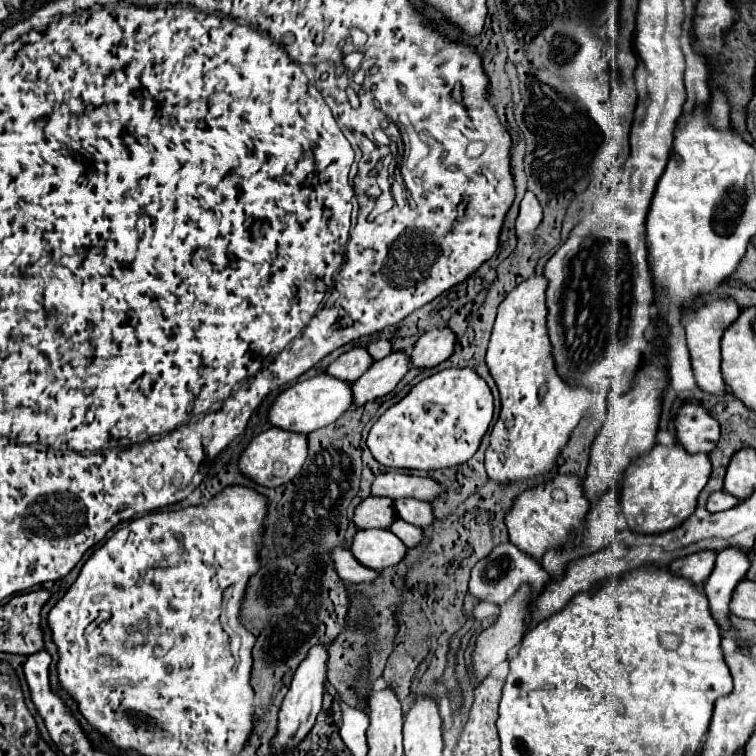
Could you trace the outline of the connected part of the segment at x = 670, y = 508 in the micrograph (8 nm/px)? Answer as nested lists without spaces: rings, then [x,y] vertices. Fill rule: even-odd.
[[[678,441],[674,445],[656,443],[646,455],[640,455],[624,471],[620,503],[626,523],[636,533],[664,533],[682,525],[696,509],[696,499],[712,473],[706,453],[688,453]]]

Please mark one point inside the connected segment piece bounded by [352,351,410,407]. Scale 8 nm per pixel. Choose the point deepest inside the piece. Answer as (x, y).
(383, 376)

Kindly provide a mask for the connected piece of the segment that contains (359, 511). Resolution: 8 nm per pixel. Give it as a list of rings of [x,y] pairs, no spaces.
[[[368,497],[354,511],[356,529],[368,527],[388,529],[392,521],[394,521],[394,501],[386,497]]]

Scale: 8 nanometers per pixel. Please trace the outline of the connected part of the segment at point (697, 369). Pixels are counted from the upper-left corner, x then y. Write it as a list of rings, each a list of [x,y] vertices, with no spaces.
[[[716,299],[698,307],[692,313],[692,317],[686,321],[686,339],[688,339],[690,357],[692,357],[694,377],[698,387],[706,393],[726,393],[726,383],[720,373],[720,339],[722,339],[722,333],[736,321],[738,313],[740,313],[740,307],[736,305],[734,299]]]

